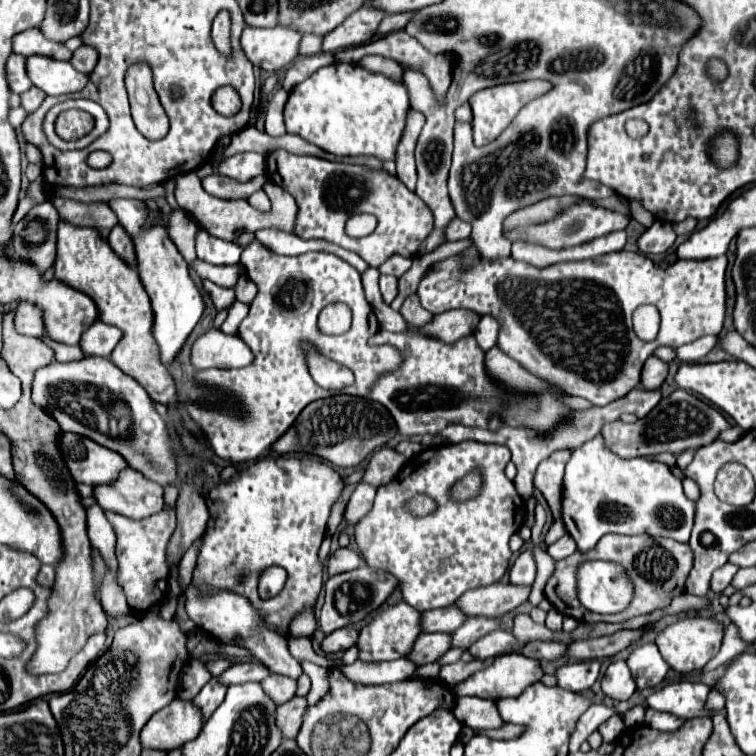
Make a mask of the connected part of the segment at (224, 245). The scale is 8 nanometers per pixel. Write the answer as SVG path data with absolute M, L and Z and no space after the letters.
M198 230L196 234L196 254L200 260L208 264L238 264L244 246L236 242L226 242L210 236L206 230Z

